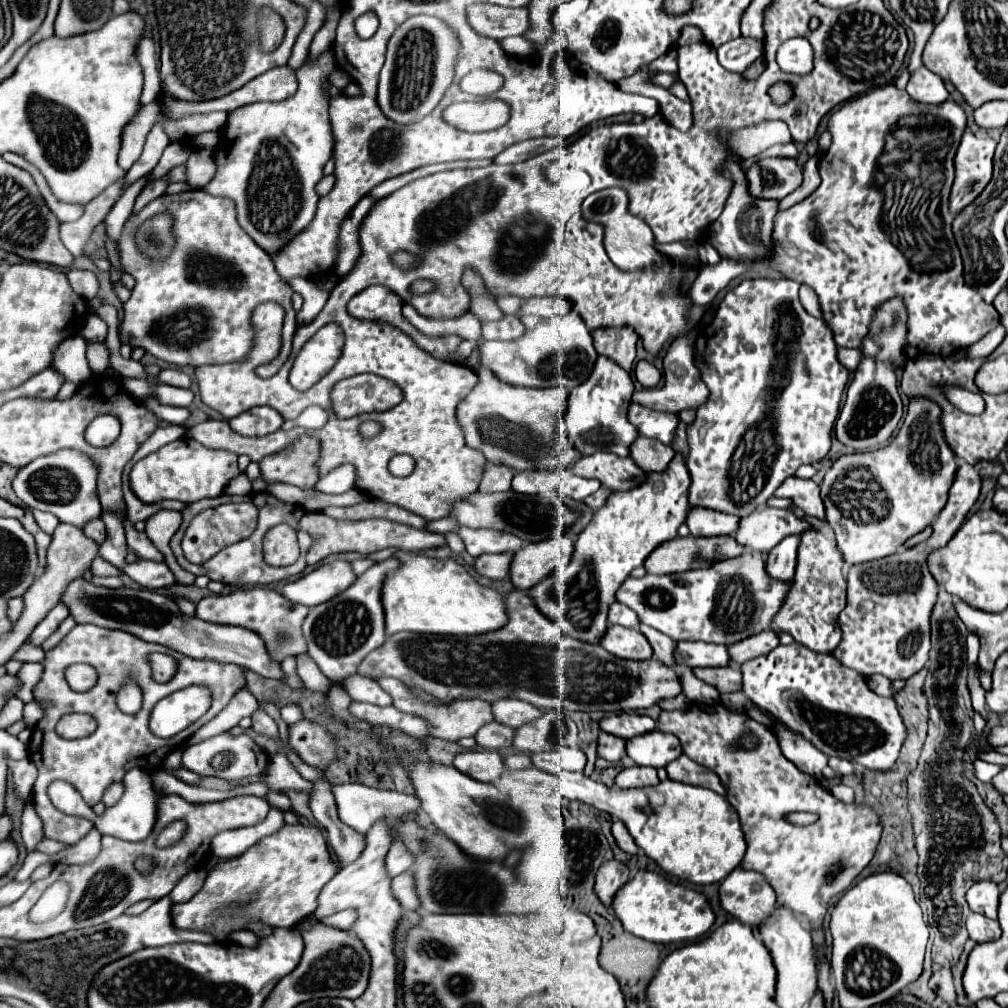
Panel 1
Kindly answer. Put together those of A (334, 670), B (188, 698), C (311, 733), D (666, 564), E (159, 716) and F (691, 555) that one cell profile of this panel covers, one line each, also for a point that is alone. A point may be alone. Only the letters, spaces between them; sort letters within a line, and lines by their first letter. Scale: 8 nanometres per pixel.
A
B E
C
D F

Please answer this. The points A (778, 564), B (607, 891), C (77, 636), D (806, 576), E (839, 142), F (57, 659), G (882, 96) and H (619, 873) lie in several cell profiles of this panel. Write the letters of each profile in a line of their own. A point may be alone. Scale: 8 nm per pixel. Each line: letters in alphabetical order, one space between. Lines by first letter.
A
B H
C F
D
E G

